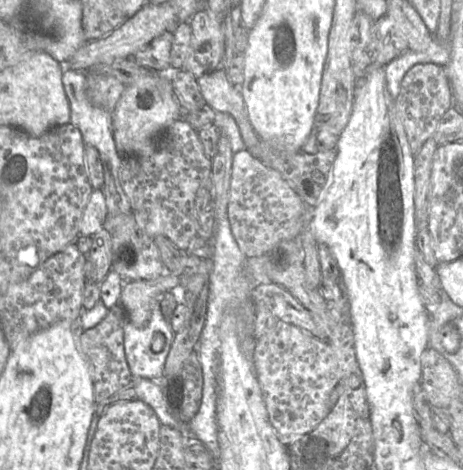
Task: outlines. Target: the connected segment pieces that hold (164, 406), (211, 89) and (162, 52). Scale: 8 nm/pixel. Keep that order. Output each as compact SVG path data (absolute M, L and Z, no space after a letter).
M133 377L133 387L137 398L155 411L162 425L167 425L176 430L181 429L181 426L189 425L181 423L173 417L162 387L158 382L147 378Z
M216 68L198 78L197 83L207 105L234 118L246 150L258 147L260 138L250 123L242 92L234 88L225 71Z
M164 32L153 39L145 48L138 51L132 57L133 60L155 72L166 70L170 66L173 38L172 32Z

